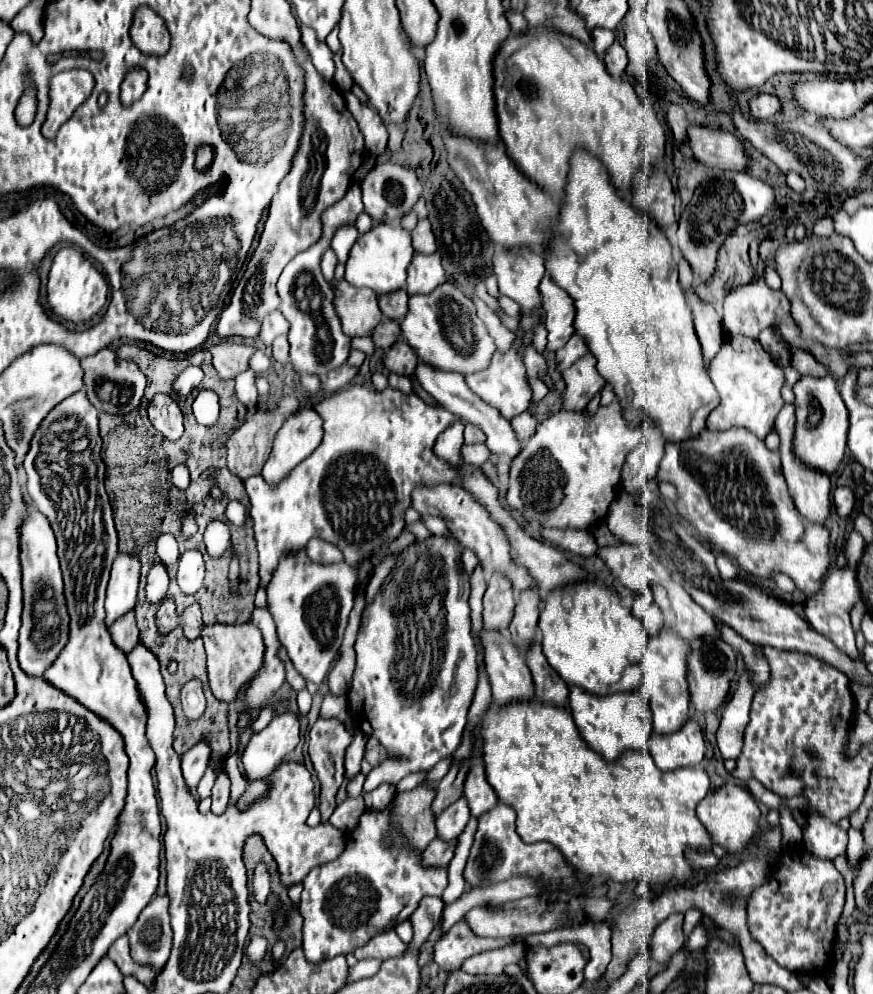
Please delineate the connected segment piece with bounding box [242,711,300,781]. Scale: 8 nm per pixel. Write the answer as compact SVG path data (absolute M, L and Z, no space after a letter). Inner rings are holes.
M292 711L276 715L266 729L256 733L242 751L248 781L268 777L282 757L300 743L300 721Z

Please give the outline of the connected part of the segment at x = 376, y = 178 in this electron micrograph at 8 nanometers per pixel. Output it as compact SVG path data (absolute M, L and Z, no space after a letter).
M380 163L376 165L370 175L362 183L362 195L364 195L364 211L380 223L400 223L400 219L412 211L412 207L422 197L422 185L416 177L416 173L408 167L402 167L398 163Z

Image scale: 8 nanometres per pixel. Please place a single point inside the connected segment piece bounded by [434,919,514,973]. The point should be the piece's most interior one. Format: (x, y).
(450, 951)

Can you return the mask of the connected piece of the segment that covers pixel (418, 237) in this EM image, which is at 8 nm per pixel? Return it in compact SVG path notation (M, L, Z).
M418 221L418 227L412 231L412 243L416 253L434 253L436 251L436 237L430 229L430 221Z

